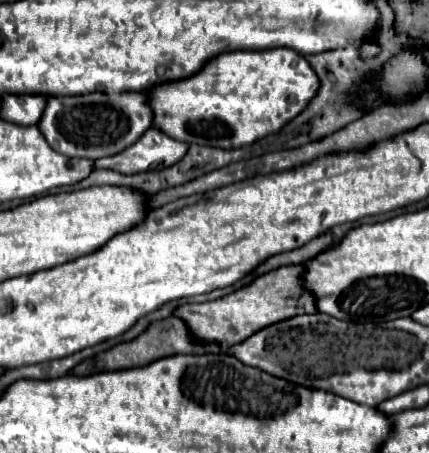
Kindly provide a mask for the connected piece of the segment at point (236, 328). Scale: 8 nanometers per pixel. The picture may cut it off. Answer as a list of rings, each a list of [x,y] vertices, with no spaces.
[[[292,264],[292,266],[282,266],[276,268],[268,274],[258,276],[244,288],[214,300],[214,302],[204,302],[204,304],[186,304],[180,308],[180,318],[184,320],[186,328],[192,332],[192,336],[200,342],[206,344],[226,344],[234,346],[266,324],[280,322],[282,318],[292,318],[298,314],[314,314],[314,296],[308,294],[300,284],[300,274],[302,274],[302,264]]]

